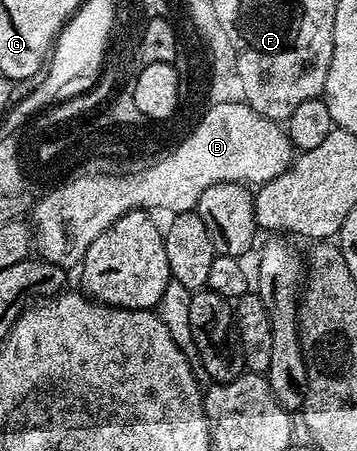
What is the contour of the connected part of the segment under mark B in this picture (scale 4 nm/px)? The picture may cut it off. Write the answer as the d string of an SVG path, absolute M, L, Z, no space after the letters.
M223 106L222 109L212 111L212 114L207 118L203 126L199 127L188 142L184 143L183 147L177 151L175 158L168 159L165 163L160 163L157 168L152 168L151 171L145 171L145 175L132 176L131 179L127 177L111 177L111 178L93 178L93 179L79 179L79 182L74 182L71 186L64 187L64 190L56 192L56 194L43 198L41 203L36 203L33 206L31 222L34 224L34 247L38 252L39 258L44 259L48 263L53 263L65 269L79 268L84 261L84 254L86 249L90 249L90 245L94 245L94 241L98 237L102 237L102 233L106 229L110 229L110 225L114 225L114 221L118 221L118 217L122 217L131 211L139 211L141 209L153 209L152 207L161 207L167 213L179 213L182 211L191 211L196 206L196 202L200 200L202 193L206 193L206 189L210 189L210 185L218 185L219 183L243 183L245 185L259 185L270 181L274 177L278 177L278 173L282 173L286 168L292 166L294 158L294 148L288 139L287 130L277 120L267 119L258 114L254 108L247 111L244 107L237 106Z

